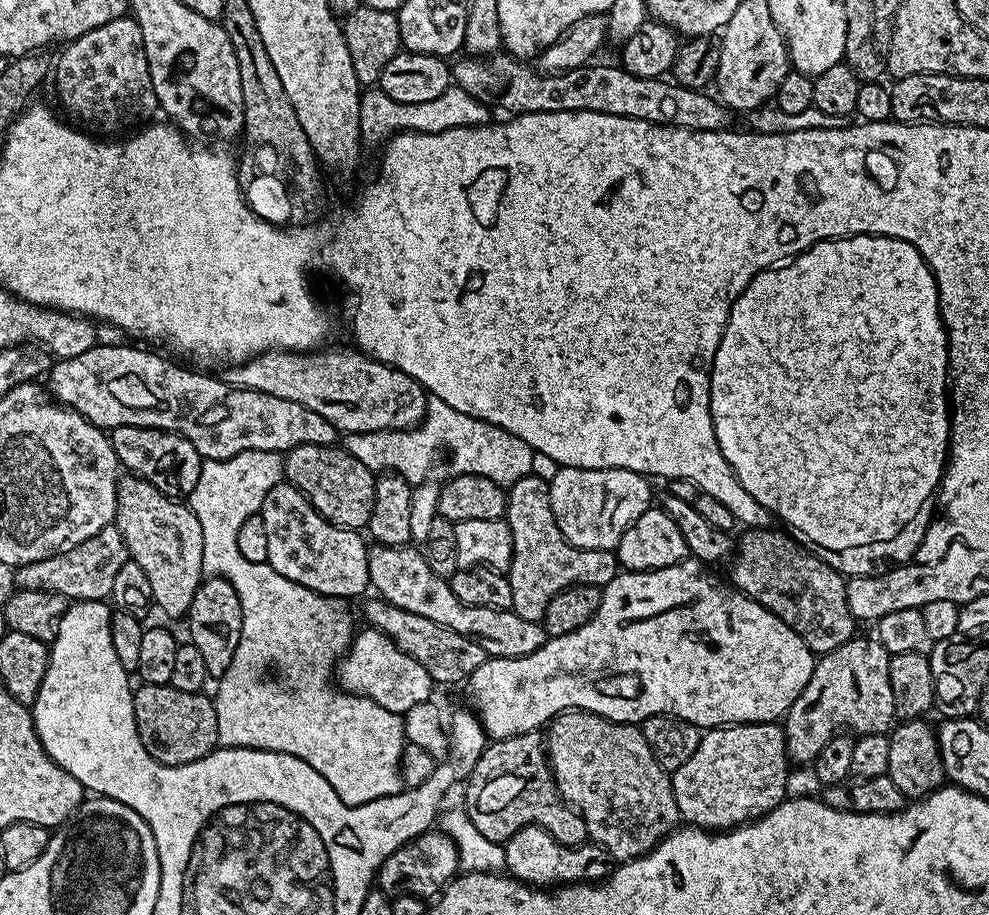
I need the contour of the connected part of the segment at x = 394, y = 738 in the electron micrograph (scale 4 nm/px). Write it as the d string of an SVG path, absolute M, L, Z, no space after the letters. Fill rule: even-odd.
M250 450L238 454L229 460L204 460L200 465L200 473L198 474L198 486L194 486L190 497L190 507L192 513L198 518L198 526L202 526L202 542L204 543L204 563L209 573L222 576L228 579L230 586L234 586L234 590L238 594L238 602L242 606L242 634L238 638L238 650L234 650L234 662L230 662L230 666L226 670L226 674L219 677L214 693L214 701L218 716L218 740L223 747L226 748L265 748L271 752L285 752L291 756L297 756L310 766L314 766L314 770L318 770L318 774L322 774L322 778L326 778L326 782L330 782L330 786L334 786L334 790L338 794L338 798L342 798L342 802L347 804L365 804L366 802L374 802L378 798L386 798L393 796L395 792L401 791L402 781L400 779L400 759L402 758L402 750L406 743L404 735L404 722L401 713L391 712L382 706L378 706L378 702L374 702L369 696L356 696L353 692L345 692L339 687L334 686L328 679L333 679L334 673L337 671L338 665L348 647L352 645L354 635L354 627L352 628L352 616L348 613L348 608L343 599L338 596L323 596L321 592L310 590L306 586L295 586L294 594L296 594L296 616L292 616L287 620L286 617L280 616L280 587L281 581L278 579L276 571L271 566L259 564L258 562L246 562L246 558L242 558L242 554L238 554L238 530L242 530L242 522L246 522L246 518L257 515L262 506L262 502L266 498L266 494L270 494L270 490L274 486L278 486L284 480L284 456L278 452L263 452L262 450ZM273 672L273 676L268 674Z

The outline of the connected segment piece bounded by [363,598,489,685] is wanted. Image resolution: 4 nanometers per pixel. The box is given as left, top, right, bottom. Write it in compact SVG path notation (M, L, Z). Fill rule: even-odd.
M379 598L371 599L363 601L364 616L368 619L365 621L382 634L389 636L406 654L410 654L410 658L414 658L414 662L418 662L418 666L422 666L422 670L426 670L426 674L430 674L430 678L437 685L463 685L474 674L474 670L482 666L482 662L489 660L486 650L482 650L478 642L462 634L454 634L454 630L446 630L446 626L438 626L438 622L430 622L430 618L410 614L410 610L402 610Z

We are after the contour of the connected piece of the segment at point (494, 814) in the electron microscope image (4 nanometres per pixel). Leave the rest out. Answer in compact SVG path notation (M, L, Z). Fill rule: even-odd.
M539 731L518 734L514 738L492 740L478 758L474 770L469 774L464 788L463 811L468 813L470 822L478 829L482 838L490 838L490 842L503 844L518 830L536 824L548 831L562 846L578 847L588 840L586 822L560 797L556 789L556 781L552 778L552 767L548 765L546 740Z

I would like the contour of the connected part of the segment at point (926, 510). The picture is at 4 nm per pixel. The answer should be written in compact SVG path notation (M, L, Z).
M929 490L924 500L920 501L920 506L917 508L915 515L912 515L912 519L905 521L905 524L901 525L901 528L897 529L896 533L892 533L892 536L885 537L884 540L865 541L863 544L851 544L842 548L820 544L818 540L813 540L812 536L804 532L804 529L800 528L799 525L792 524L791 520L783 520L783 525L789 535L795 537L804 547L811 549L816 556L822 558L831 568L841 572L841 575L850 578L853 576L873 576L885 571L889 564L909 563L915 557L916 550L934 519L938 502L937 498L937 493Z

